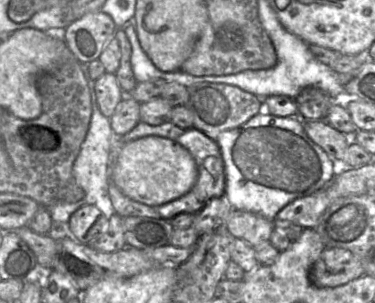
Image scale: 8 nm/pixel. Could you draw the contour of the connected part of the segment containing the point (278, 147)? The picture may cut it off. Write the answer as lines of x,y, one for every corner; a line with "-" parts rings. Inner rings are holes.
265,111
234,129
220,132
217,142
224,162
226,187
224,197
233,209
259,214
275,220
279,211
293,200
326,187
337,173
337,163
306,133
299,116
280,117

